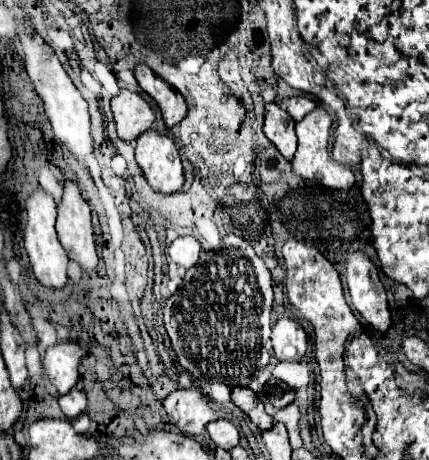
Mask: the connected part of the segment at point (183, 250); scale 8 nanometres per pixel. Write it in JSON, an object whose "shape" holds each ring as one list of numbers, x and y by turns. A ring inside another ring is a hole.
{"shape":[[181,236,173,240,169,246,169,254,173,262,183,268,191,268,193,264,197,264,199,252,201,252,201,244,193,236]]}

